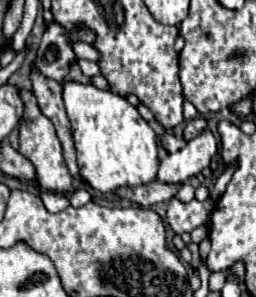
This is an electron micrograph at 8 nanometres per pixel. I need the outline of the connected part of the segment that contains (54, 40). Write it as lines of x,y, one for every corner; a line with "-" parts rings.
51,20
51,22
47,22
45,34
43,34
41,44
37,48
35,66
47,78
61,82
67,76
71,62
77,62
77,56
73,52
73,42
93,44
95,38
97,38
95,32
83,24
77,24
77,30
69,32
65,26

